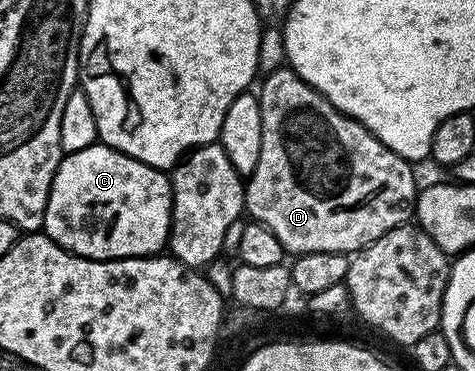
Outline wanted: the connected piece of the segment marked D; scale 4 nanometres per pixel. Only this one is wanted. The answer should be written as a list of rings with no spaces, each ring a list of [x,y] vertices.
[[[284,65],[280,69],[276,69],[261,81],[263,82],[262,92],[258,91],[256,95],[260,109],[260,124],[263,125],[260,159],[256,164],[255,171],[248,176],[244,183],[244,211],[247,216],[250,214],[249,218],[253,222],[262,223],[268,229],[272,229],[272,233],[276,233],[276,241],[280,241],[283,252],[290,254],[291,251],[291,256],[294,257],[304,253],[344,253],[350,255],[372,245],[372,241],[384,237],[384,233],[397,227],[407,226],[411,222],[420,187],[419,184],[414,184],[415,168],[407,160],[392,153],[392,149],[388,149],[388,145],[384,145],[372,132],[364,129],[364,125],[360,125],[352,117],[340,113],[320,92],[312,89],[312,85],[308,85],[295,71],[291,71],[289,66]]]

